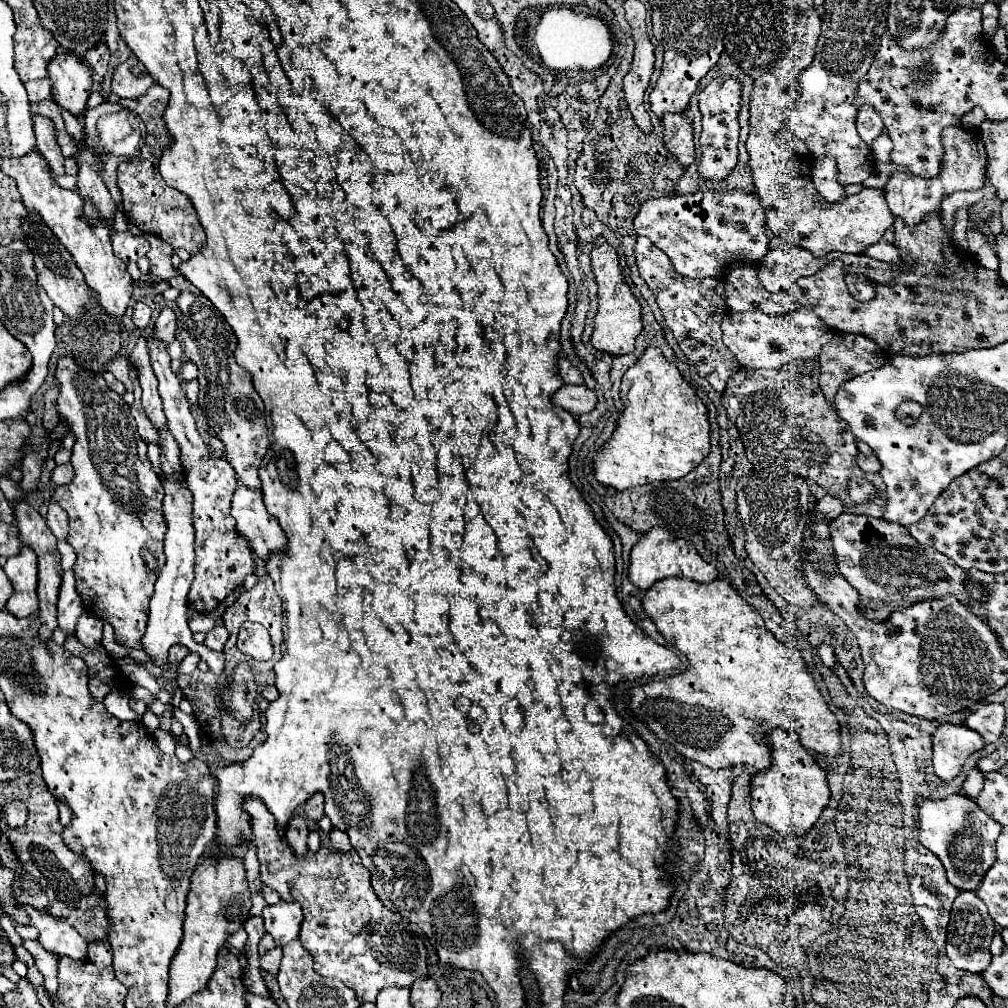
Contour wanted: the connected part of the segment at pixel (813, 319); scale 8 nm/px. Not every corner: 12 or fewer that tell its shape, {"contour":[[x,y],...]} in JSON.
{"contour":[[808,309],[730,311],[724,345],[746,369],[818,359],[834,331]]}

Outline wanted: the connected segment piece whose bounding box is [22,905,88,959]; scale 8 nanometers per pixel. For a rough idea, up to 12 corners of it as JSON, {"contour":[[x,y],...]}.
{"contour":[[22,907],[54,955],[84,959],[88,941],[66,921]]}

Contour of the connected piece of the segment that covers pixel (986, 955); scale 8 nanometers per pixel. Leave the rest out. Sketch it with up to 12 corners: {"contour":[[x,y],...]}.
{"contour":[[976,893],[954,901],[946,955],[956,969],[990,965],[994,921]]}

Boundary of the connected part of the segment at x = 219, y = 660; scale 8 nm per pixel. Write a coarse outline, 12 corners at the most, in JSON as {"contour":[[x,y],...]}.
{"contour":[[186,469],[166,477],[166,565],[142,639],[152,663],[176,643],[222,675],[224,657],[192,639],[186,593],[194,579]]}

